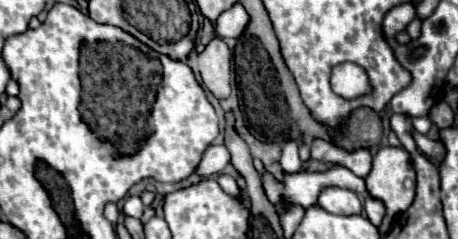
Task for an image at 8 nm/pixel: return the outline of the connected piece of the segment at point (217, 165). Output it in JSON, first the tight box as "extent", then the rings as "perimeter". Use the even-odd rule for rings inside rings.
{"extent":[197,144,227,178],"perimeter":[[[211,144],[205,150],[205,154],[197,166],[197,174],[203,178],[221,174],[225,168],[225,158],[227,158],[227,148],[223,144]]]}

